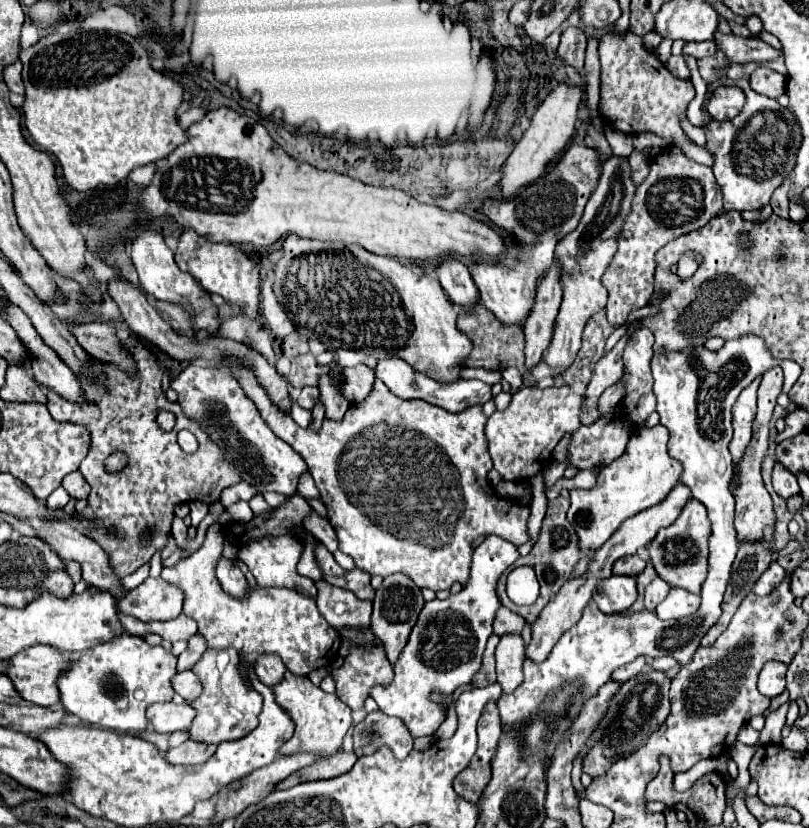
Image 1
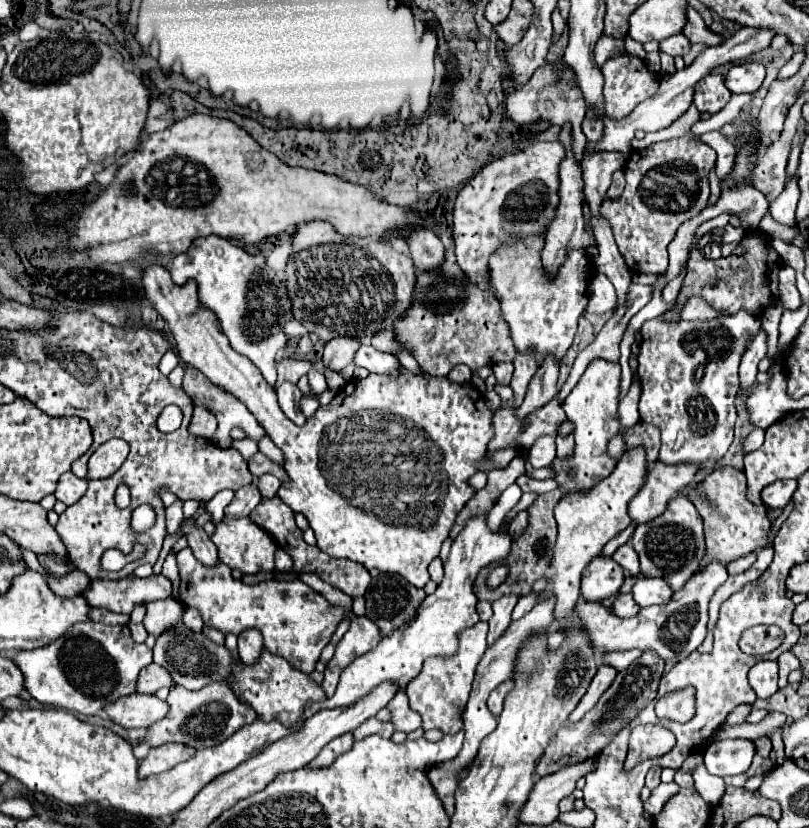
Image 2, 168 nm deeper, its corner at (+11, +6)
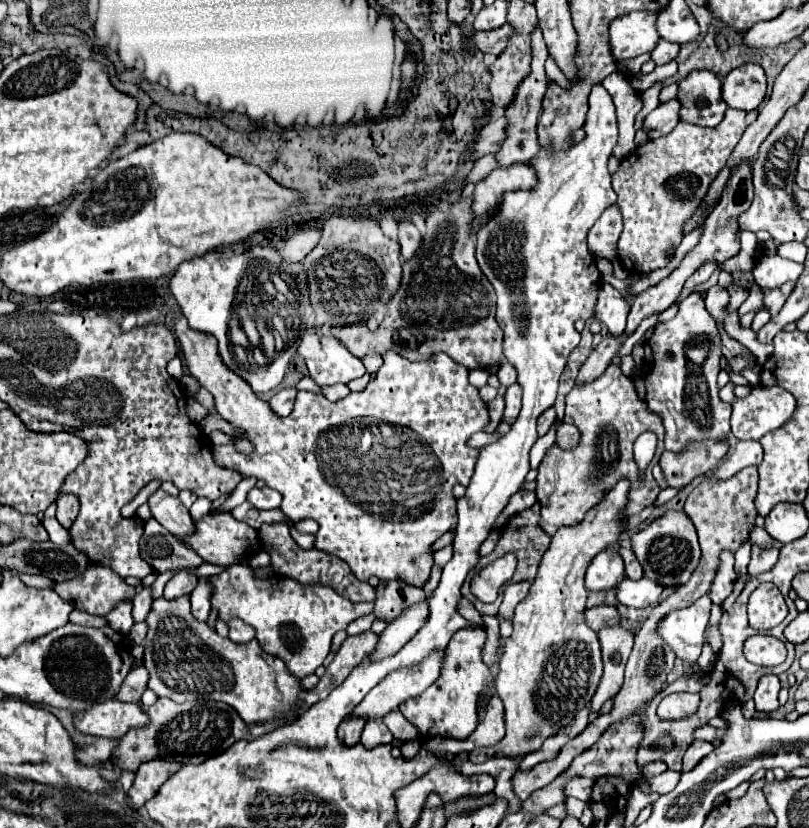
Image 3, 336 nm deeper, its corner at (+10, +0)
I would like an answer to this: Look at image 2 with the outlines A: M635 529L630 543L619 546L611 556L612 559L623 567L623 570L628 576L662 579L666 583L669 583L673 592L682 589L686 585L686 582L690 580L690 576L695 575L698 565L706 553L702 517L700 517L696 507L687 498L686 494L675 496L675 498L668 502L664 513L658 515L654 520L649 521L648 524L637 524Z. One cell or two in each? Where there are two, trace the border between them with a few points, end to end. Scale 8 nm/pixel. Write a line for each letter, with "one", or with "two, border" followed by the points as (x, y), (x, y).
A: two, border (630, 542), (638, 555), (641, 575)

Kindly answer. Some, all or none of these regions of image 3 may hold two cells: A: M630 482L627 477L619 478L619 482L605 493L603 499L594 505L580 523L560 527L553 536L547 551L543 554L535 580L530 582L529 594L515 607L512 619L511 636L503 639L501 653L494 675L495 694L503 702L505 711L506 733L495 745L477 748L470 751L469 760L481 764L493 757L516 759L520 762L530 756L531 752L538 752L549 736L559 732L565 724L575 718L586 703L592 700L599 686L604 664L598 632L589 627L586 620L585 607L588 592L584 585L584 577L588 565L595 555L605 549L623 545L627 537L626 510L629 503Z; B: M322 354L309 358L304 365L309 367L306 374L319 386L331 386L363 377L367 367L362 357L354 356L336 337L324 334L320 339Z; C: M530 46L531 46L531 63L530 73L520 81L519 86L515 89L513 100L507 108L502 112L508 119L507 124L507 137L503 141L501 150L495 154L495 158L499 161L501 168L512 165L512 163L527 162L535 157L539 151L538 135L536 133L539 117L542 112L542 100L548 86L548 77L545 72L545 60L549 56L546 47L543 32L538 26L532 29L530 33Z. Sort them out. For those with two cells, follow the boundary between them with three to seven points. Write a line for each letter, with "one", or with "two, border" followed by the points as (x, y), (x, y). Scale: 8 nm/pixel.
A: one
B: one
C: one

